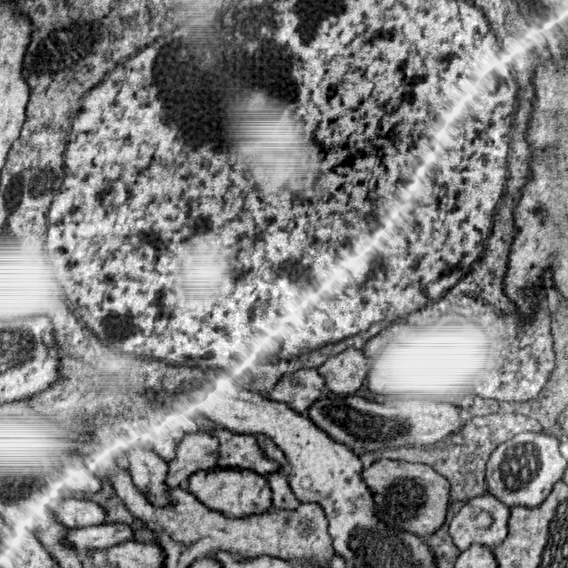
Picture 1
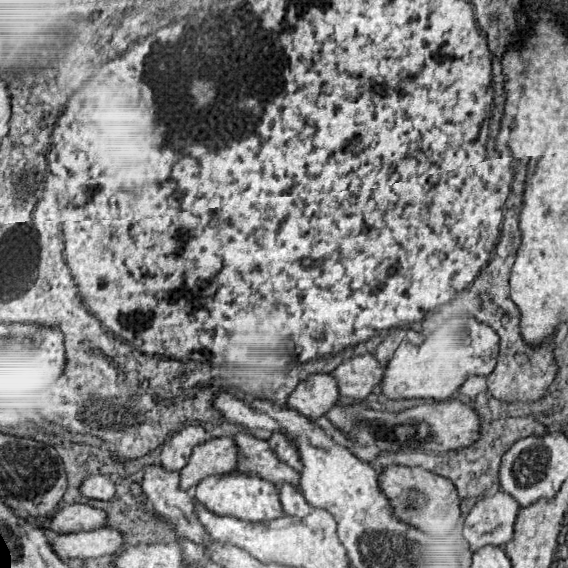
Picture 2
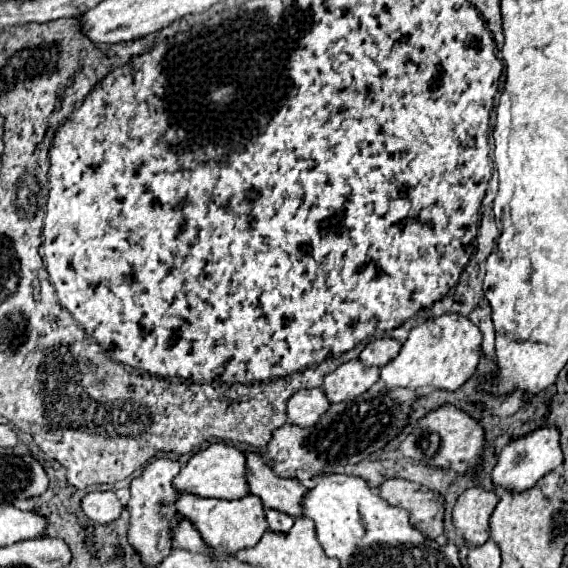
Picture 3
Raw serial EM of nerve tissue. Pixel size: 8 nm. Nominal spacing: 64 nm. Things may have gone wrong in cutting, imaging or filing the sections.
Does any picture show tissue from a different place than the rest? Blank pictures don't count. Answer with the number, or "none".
none

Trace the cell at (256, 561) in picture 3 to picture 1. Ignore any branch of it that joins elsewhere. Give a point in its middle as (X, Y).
(187, 531)

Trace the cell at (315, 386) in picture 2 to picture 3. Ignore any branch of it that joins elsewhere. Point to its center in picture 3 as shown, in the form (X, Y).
(306, 408)

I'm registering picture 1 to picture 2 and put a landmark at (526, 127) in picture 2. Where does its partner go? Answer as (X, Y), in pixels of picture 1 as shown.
(546, 121)

